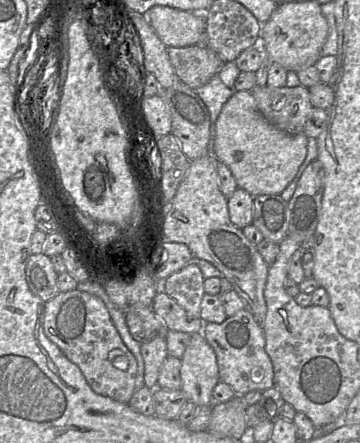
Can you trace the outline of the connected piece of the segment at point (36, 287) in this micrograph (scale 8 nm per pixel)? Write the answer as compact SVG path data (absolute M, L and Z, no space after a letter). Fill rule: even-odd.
M43 253L30 255L26 265L26 282L30 291L44 302L59 293L57 276L50 257Z

